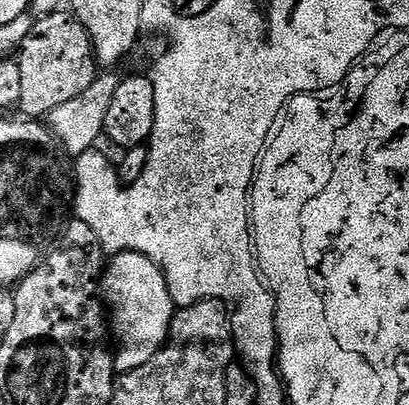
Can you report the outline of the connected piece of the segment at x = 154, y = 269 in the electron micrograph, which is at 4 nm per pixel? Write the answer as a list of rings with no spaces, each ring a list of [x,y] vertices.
[[[114,253],[108,258],[99,282],[104,304],[111,314],[111,337],[115,342],[113,368],[118,374],[130,373],[147,363],[159,350],[164,349],[169,339],[175,306],[163,271],[147,255],[142,253]]]

